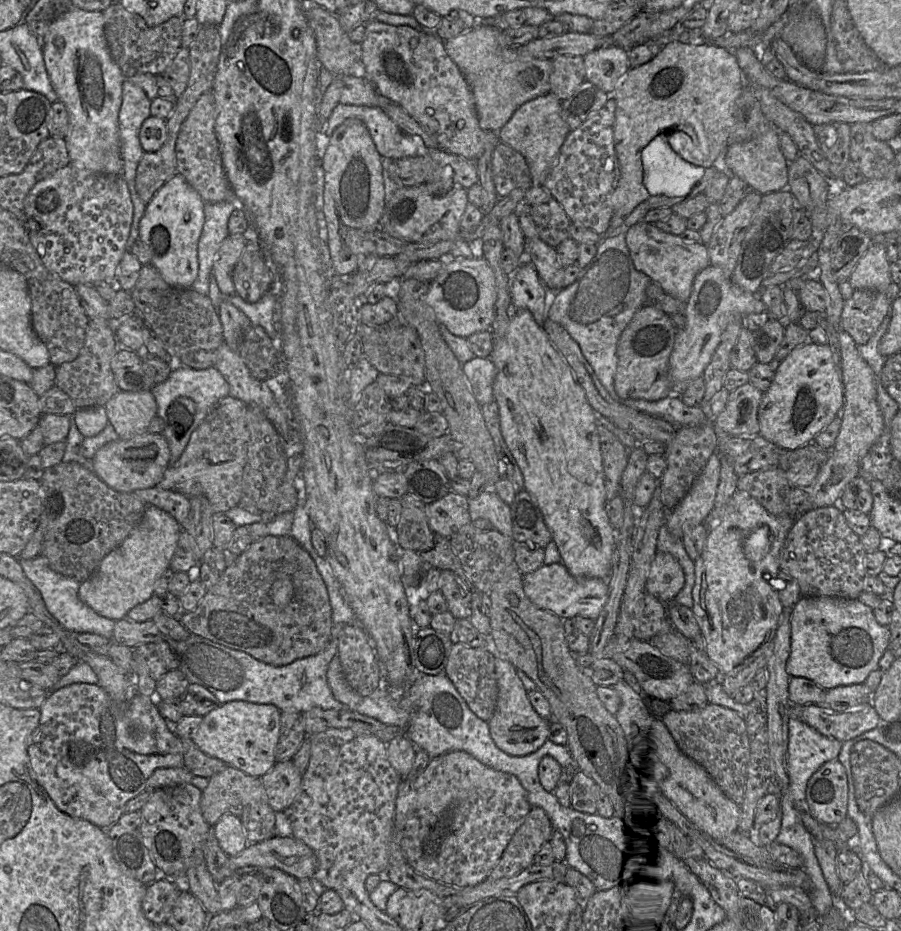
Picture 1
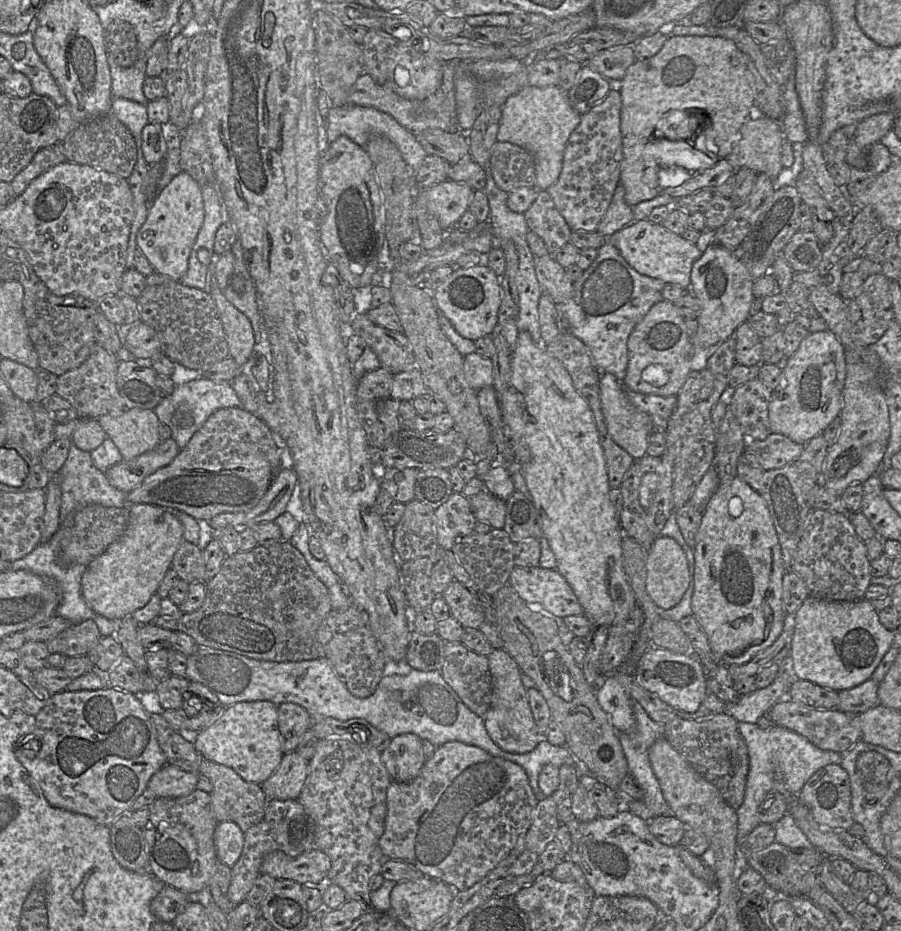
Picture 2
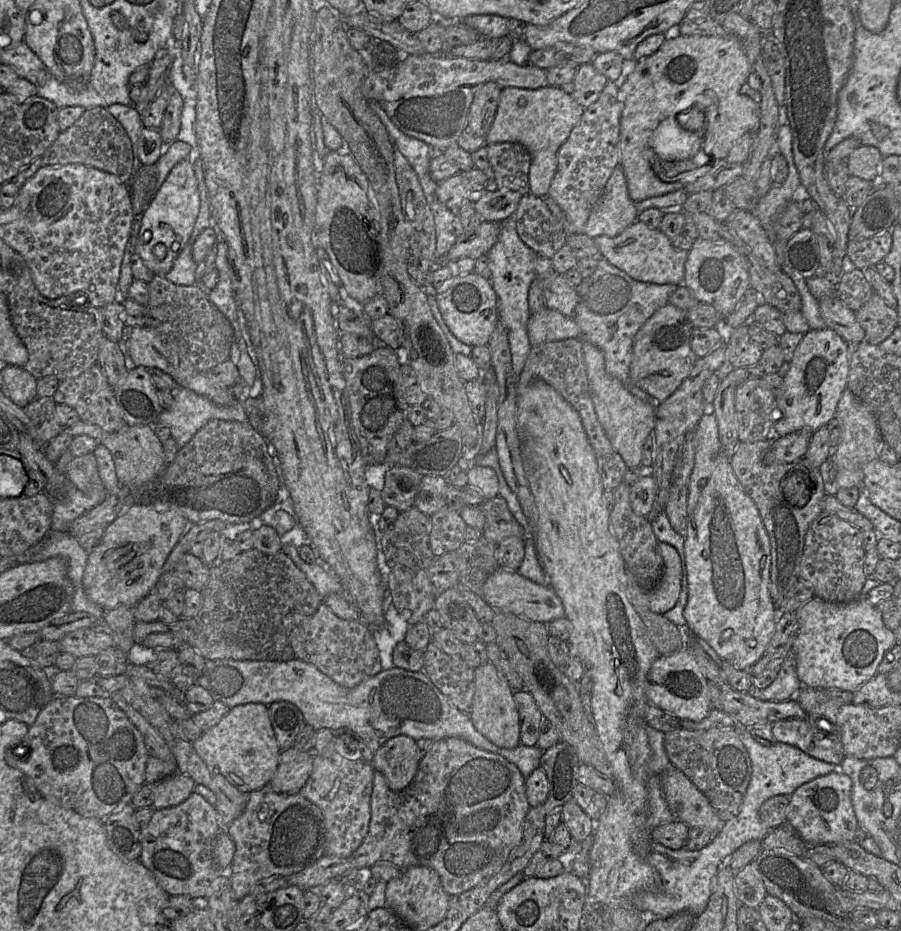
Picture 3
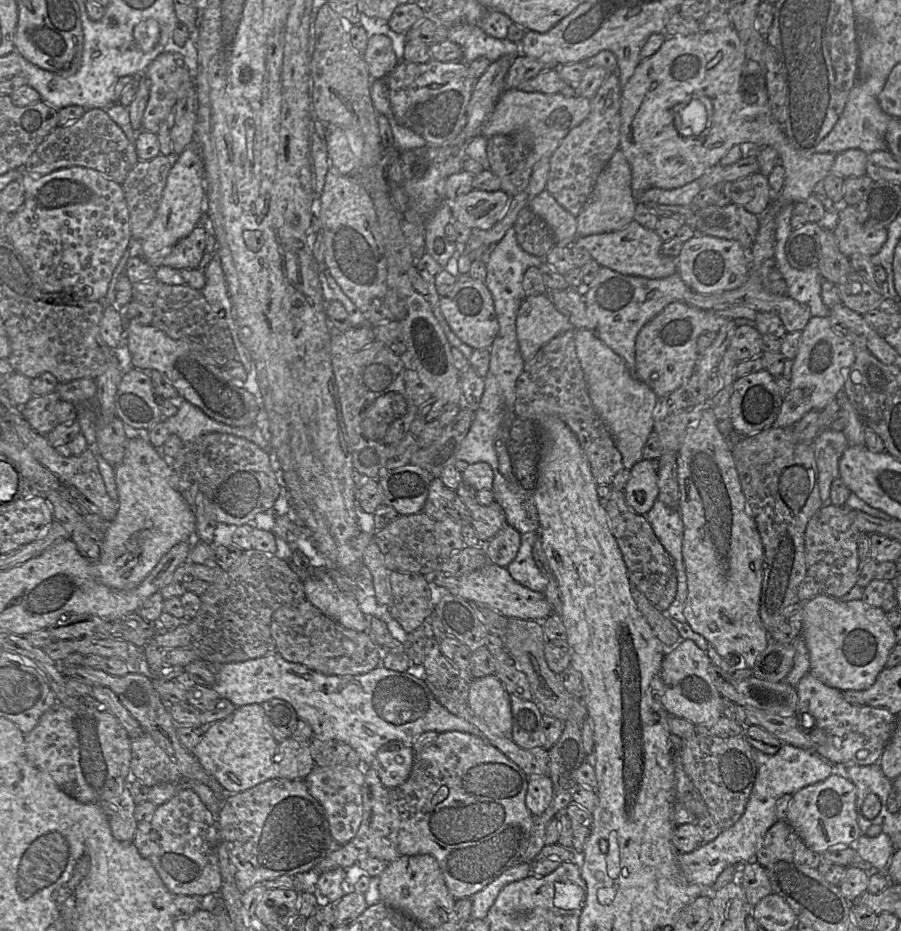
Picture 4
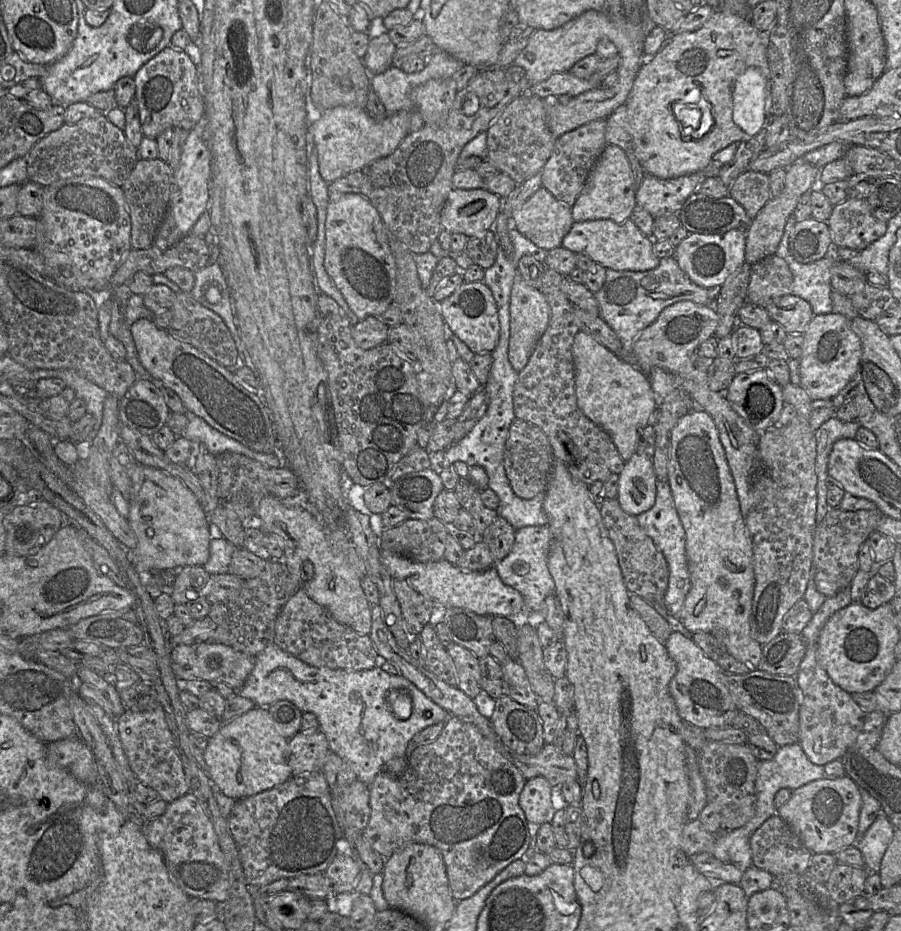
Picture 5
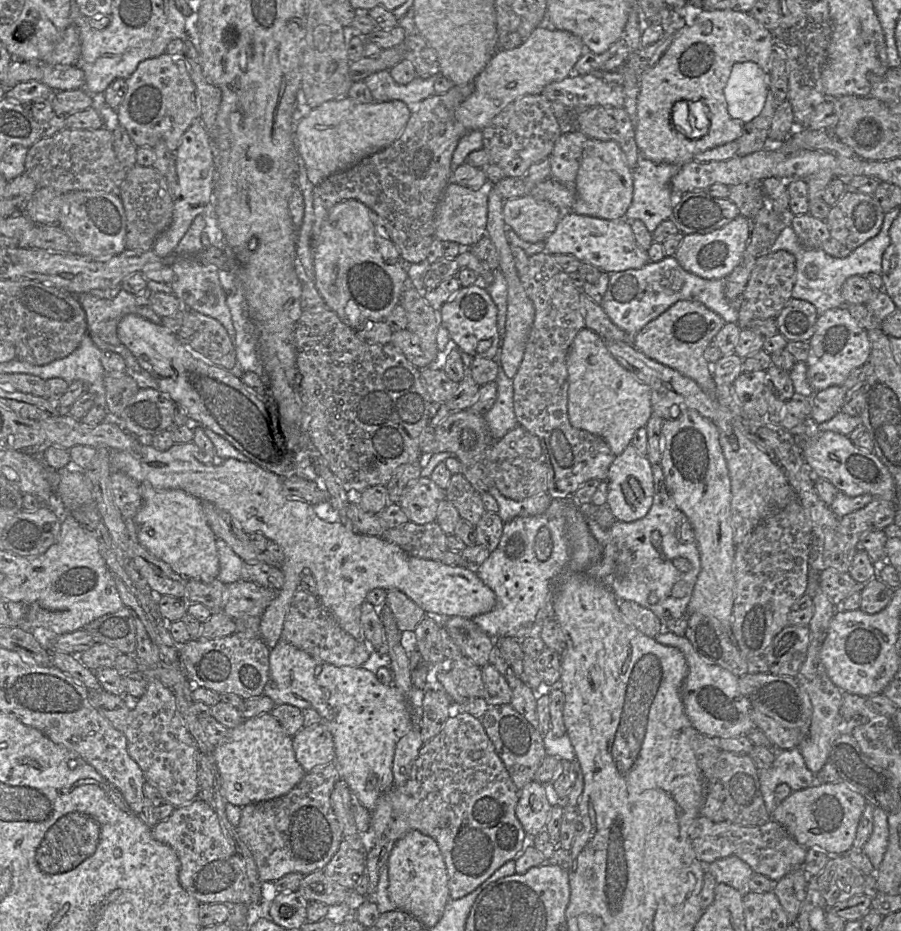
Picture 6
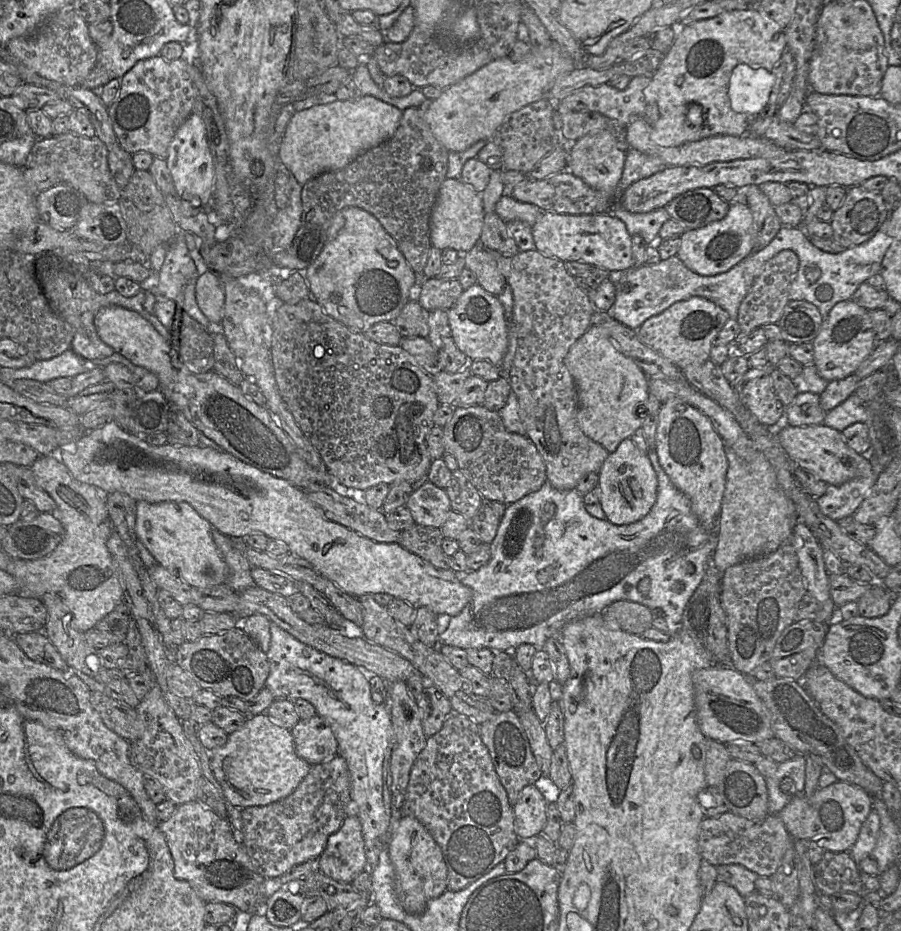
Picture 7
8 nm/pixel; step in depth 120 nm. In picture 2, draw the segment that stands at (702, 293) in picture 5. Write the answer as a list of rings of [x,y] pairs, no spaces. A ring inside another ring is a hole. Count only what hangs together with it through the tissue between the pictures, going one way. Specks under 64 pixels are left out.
[[[610,242],[598,249],[597,257],[581,277],[573,283],[572,297],[557,309],[568,325],[568,331],[580,339],[588,348],[595,367],[601,373],[614,375],[623,385],[628,365],[627,340],[634,327],[643,319],[650,308],[663,300],[662,290],[666,283],[638,273],[622,257],[619,250]],[[623,386],[628,400],[636,409],[649,414],[655,421],[656,430],[666,431],[666,422],[677,406],[676,396],[658,396],[634,392]]]

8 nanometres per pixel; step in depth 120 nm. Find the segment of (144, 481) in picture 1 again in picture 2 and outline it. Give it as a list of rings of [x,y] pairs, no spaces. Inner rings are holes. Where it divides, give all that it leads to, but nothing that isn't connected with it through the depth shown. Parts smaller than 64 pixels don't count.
[[[170,437],[161,441],[153,450],[130,460],[123,459],[110,467],[105,475],[112,486],[128,493],[140,486],[148,475],[171,463],[179,451],[177,443]]]

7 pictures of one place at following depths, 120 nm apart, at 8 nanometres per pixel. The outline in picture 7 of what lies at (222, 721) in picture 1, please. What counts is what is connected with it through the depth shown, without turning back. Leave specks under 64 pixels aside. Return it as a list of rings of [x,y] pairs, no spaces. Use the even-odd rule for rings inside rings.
[[[267,714],[249,716],[244,726],[229,734],[227,743],[209,751],[211,769],[216,782],[221,786],[225,799],[231,807],[239,809],[265,806],[290,796],[308,775],[311,765],[296,754],[291,731],[270,719]]]

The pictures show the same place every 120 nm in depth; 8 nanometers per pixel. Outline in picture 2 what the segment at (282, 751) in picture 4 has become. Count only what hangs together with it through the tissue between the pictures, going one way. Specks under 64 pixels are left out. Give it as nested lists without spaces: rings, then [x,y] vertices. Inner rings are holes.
[[[296,751],[285,753],[275,772],[261,784],[268,801],[298,799],[307,778],[308,762]]]

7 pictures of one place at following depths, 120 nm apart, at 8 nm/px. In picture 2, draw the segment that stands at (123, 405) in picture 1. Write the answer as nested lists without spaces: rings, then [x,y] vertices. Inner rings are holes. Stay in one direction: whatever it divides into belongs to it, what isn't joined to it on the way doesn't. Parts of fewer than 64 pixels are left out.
[[[125,409],[121,414],[102,415],[97,420],[124,460],[153,450],[161,442],[160,421],[154,410]]]

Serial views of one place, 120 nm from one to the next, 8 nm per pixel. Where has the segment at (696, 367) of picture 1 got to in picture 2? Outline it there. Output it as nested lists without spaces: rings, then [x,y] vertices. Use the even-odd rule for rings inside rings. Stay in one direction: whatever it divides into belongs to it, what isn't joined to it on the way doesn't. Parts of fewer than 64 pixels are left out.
[[[714,242],[705,243],[701,257],[691,269],[690,290],[701,306],[696,319],[697,332],[690,338],[697,359],[708,359],[719,345],[734,336],[740,324],[748,320],[754,301],[754,281],[735,253]]]

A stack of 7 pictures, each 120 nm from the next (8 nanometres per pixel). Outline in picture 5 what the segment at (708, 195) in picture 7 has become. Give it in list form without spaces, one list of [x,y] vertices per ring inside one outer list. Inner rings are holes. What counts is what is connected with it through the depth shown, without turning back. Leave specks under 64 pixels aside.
[[[693,192],[677,212],[681,226],[689,233],[723,234],[731,229],[747,232],[752,219],[731,196],[721,198]]]

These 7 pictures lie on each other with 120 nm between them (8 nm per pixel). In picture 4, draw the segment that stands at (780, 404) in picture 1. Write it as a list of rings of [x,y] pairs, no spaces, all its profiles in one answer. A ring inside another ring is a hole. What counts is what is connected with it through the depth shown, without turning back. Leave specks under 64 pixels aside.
[[[831,316],[811,317],[801,331],[798,354],[792,368],[790,390],[782,401],[774,427],[793,427],[810,410],[823,410],[838,393],[843,392],[848,371],[855,362],[855,353],[851,340],[841,332],[843,330]]]

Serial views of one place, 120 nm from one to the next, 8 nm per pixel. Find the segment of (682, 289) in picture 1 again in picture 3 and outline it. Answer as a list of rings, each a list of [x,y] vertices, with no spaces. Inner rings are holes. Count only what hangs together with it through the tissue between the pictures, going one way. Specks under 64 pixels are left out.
[[[637,219],[618,236],[598,236],[593,239],[599,255],[631,278],[654,284],[683,284],[689,251],[675,248],[672,241],[659,229],[650,228]]]

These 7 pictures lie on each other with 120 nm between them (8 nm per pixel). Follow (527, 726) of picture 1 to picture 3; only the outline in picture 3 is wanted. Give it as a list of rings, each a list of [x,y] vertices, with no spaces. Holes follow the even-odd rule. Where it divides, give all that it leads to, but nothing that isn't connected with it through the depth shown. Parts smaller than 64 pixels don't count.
[[[491,662],[474,670],[475,691],[469,714],[474,727],[500,748],[512,749],[520,745],[520,720],[514,691],[505,676]]]

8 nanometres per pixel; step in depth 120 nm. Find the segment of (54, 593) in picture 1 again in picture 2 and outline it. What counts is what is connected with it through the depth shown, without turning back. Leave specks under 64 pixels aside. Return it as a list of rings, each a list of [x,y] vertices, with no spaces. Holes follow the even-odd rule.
[[[60,527],[48,541],[38,544],[23,558],[12,561],[11,570],[26,570],[54,583],[58,589],[60,597],[60,602],[56,610],[57,615],[69,620],[72,624],[78,624],[88,619],[93,620],[102,637],[114,636],[117,622],[94,612],[82,596],[81,579],[87,566],[82,564],[65,566],[59,561],[63,532],[64,529],[61,529]]]

